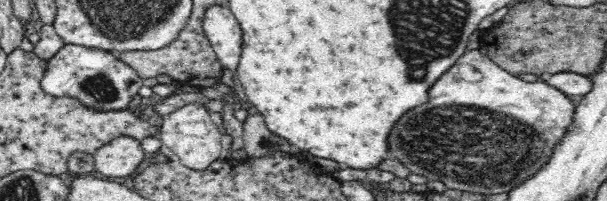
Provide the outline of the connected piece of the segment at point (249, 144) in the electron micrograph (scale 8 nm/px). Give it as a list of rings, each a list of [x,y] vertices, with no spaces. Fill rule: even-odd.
[[[249,113],[247,119],[242,122],[243,126],[243,143],[245,143],[244,149],[239,151],[233,151],[231,161],[240,162],[245,158],[251,159],[270,157],[273,154],[282,154],[282,156],[299,155],[300,150],[297,147],[291,145],[287,139],[278,136],[277,134],[269,131],[264,117],[261,113]]]

